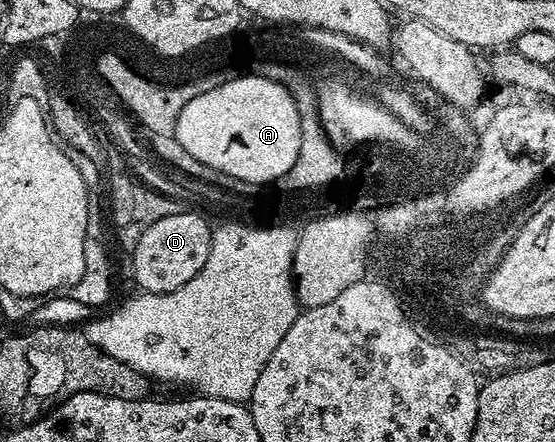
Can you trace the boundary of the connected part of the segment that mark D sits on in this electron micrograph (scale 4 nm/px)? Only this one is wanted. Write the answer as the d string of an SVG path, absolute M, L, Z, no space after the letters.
M186 209L181 213L174 213L173 216L161 217L140 230L134 251L130 252L131 271L135 274L135 283L140 292L148 295L164 295L170 291L181 289L192 277L203 268L211 248L212 224L207 224L203 215L198 215L192 209Z

